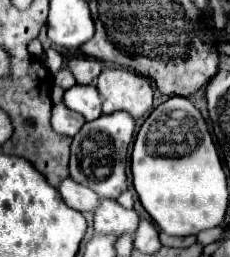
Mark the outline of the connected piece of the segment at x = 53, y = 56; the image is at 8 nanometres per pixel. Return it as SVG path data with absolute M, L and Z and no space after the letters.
M50 47L49 49L45 50L45 54L45 66L50 72L52 72L52 74L56 74L56 72L60 70L60 66L62 66L62 56L60 56L60 52Z

